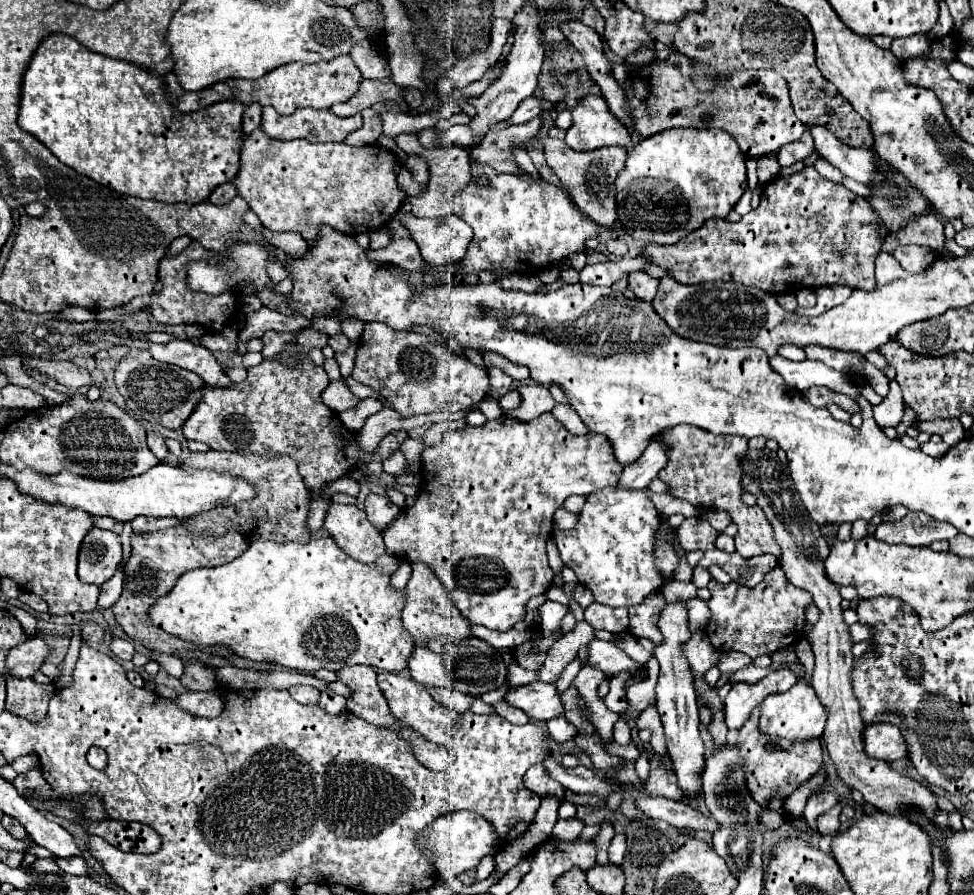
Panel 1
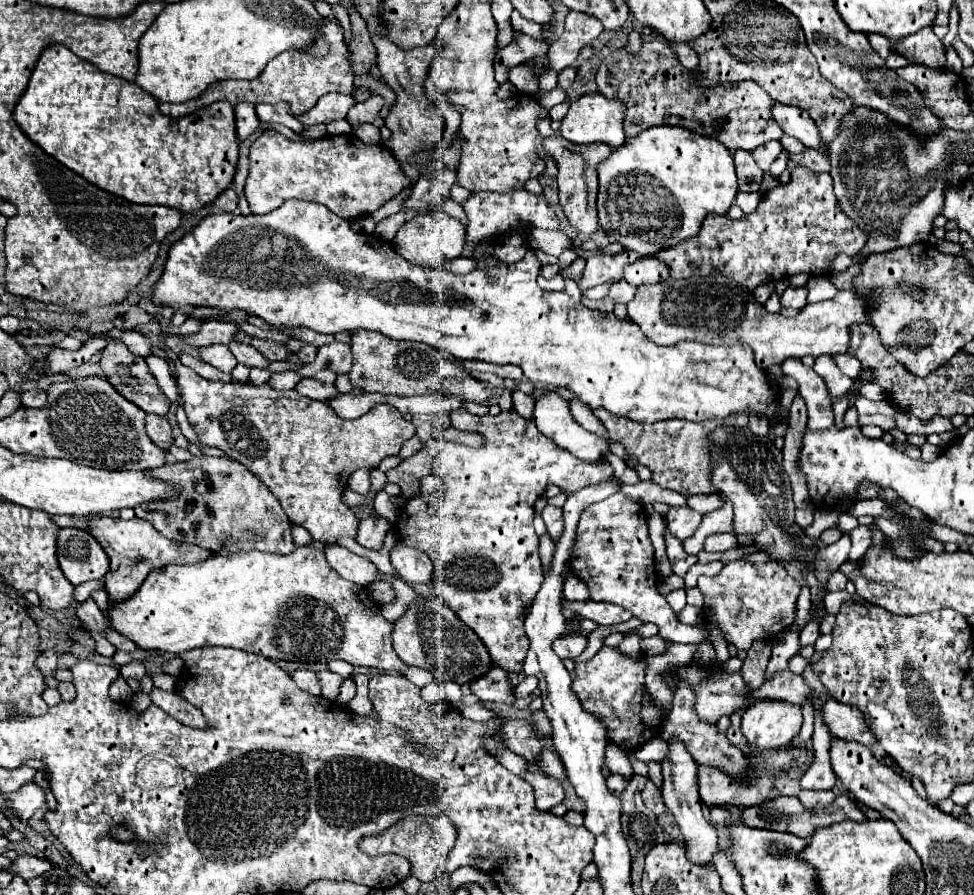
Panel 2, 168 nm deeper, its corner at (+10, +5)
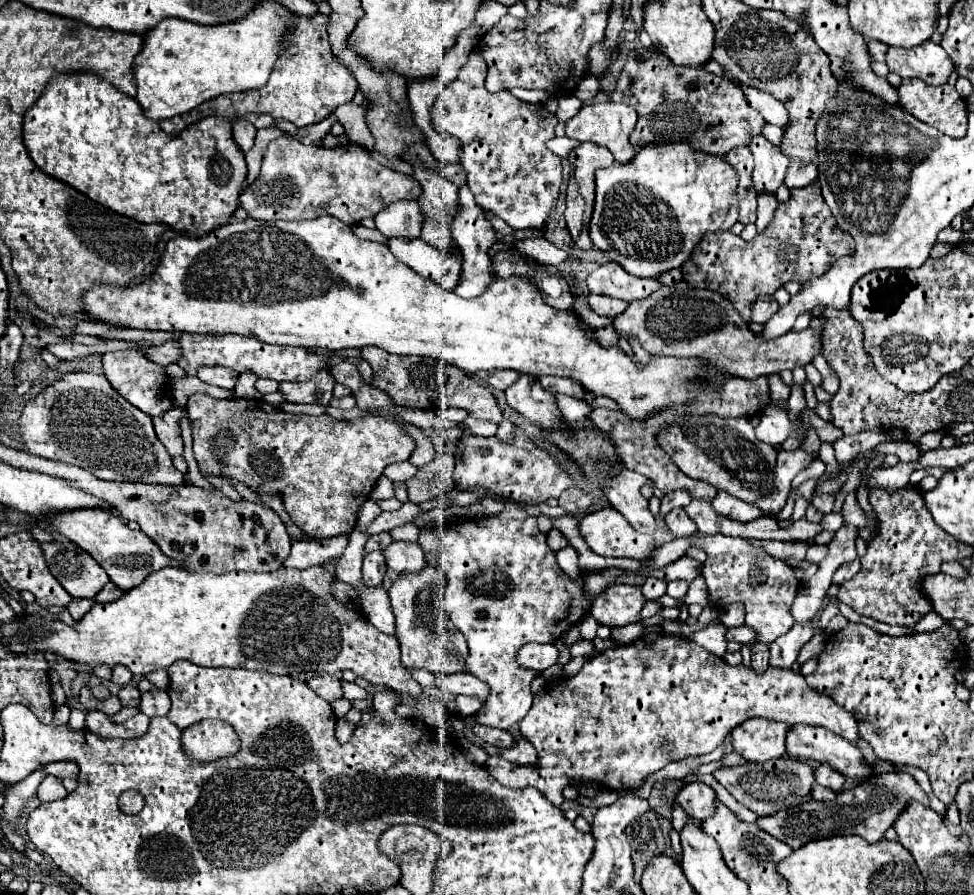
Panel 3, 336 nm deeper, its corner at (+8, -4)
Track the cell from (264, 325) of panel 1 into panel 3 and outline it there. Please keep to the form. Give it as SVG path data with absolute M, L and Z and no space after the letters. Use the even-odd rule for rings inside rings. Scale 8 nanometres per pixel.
M167 341L163 345L149 345L149 343L143 343L141 345L143 351L145 351L145 357L157 365L163 365L167 367L169 363L175 363L179 359L179 345L177 341Z

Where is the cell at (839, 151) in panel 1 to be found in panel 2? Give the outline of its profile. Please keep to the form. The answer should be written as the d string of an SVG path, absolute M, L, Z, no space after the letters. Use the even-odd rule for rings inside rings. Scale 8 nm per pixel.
M775 102L773 106L773 118L777 120L777 124L783 128L785 134L801 140L807 148L819 150L821 154L827 154L827 146L823 144L817 124L811 120L811 116L797 108L797 106L785 106Z

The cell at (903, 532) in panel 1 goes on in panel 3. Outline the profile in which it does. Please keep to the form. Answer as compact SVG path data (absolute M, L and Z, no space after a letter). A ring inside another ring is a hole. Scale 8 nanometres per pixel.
M855 559L853 563L845 563L845 565L841 565L841 567L835 571L835 575L833 575L833 583L835 583L835 585L841 585L843 581L851 579L857 571L859 571L859 561L857 561L857 559Z

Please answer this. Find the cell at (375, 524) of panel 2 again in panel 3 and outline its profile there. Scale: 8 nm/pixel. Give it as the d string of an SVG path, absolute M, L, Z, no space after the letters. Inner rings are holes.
M373 551L363 559L363 583L367 587L379 587L385 577L385 563L383 563L383 553Z

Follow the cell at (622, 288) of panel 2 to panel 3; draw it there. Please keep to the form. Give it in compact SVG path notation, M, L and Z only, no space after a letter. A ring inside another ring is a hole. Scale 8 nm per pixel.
M589 295L588 304L597 315L605 315L605 317L615 317L619 313L623 313L627 309L627 301L621 299L613 299L613 297L603 297L603 295Z

